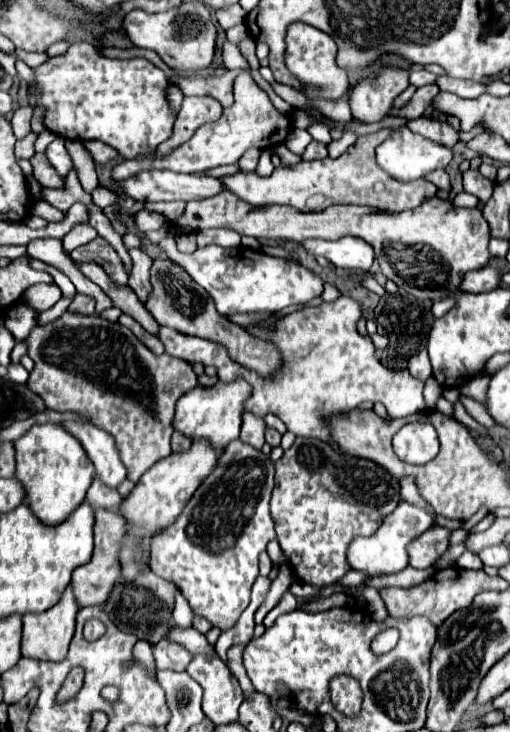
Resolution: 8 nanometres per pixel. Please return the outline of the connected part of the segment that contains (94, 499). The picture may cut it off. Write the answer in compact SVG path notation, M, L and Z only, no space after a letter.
M93 481L93 485L89 487L89 491L87 491L87 501L91 503L93 509L109 509L109 511L121 515L123 497L121 497L117 491L99 485L99 481Z

